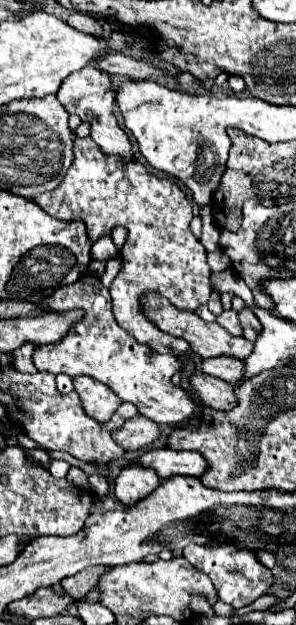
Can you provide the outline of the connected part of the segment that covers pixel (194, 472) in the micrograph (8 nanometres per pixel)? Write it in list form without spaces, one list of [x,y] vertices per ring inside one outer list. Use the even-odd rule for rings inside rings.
[[[158,448],[148,450],[136,460],[130,460],[126,466],[140,466],[140,468],[152,468],[156,474],[160,474],[162,480],[168,480],[172,476],[200,476],[208,462],[196,454],[196,452],[176,452],[170,448]]]

